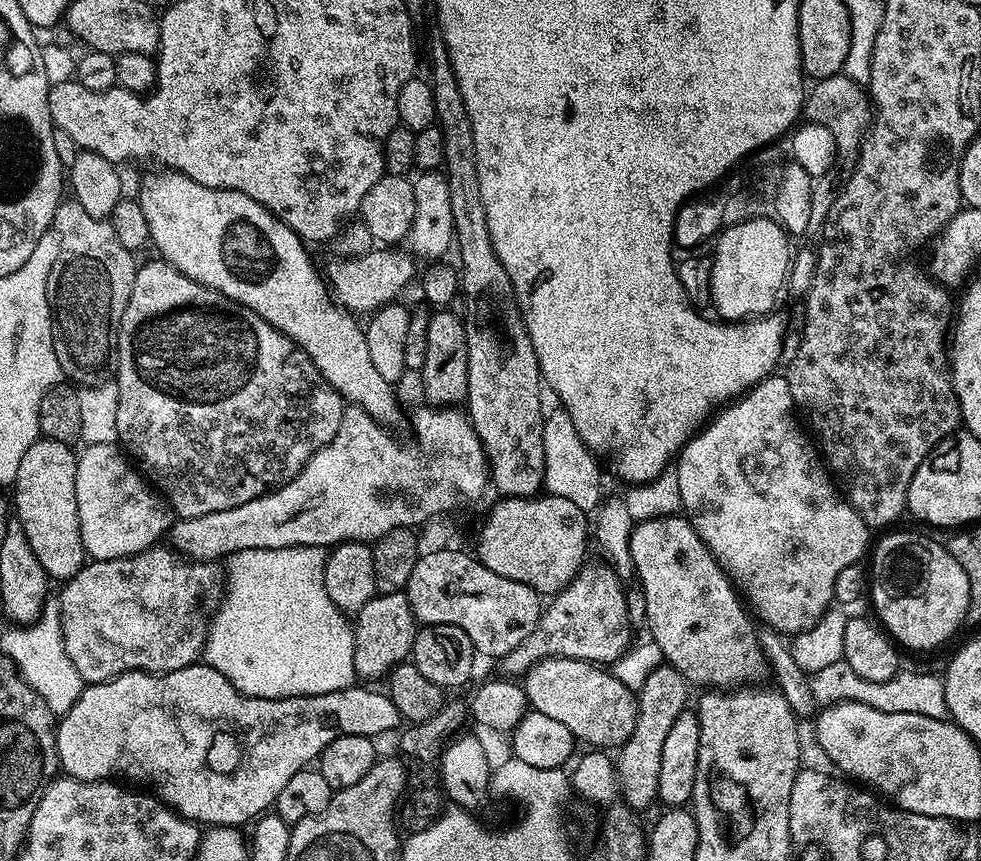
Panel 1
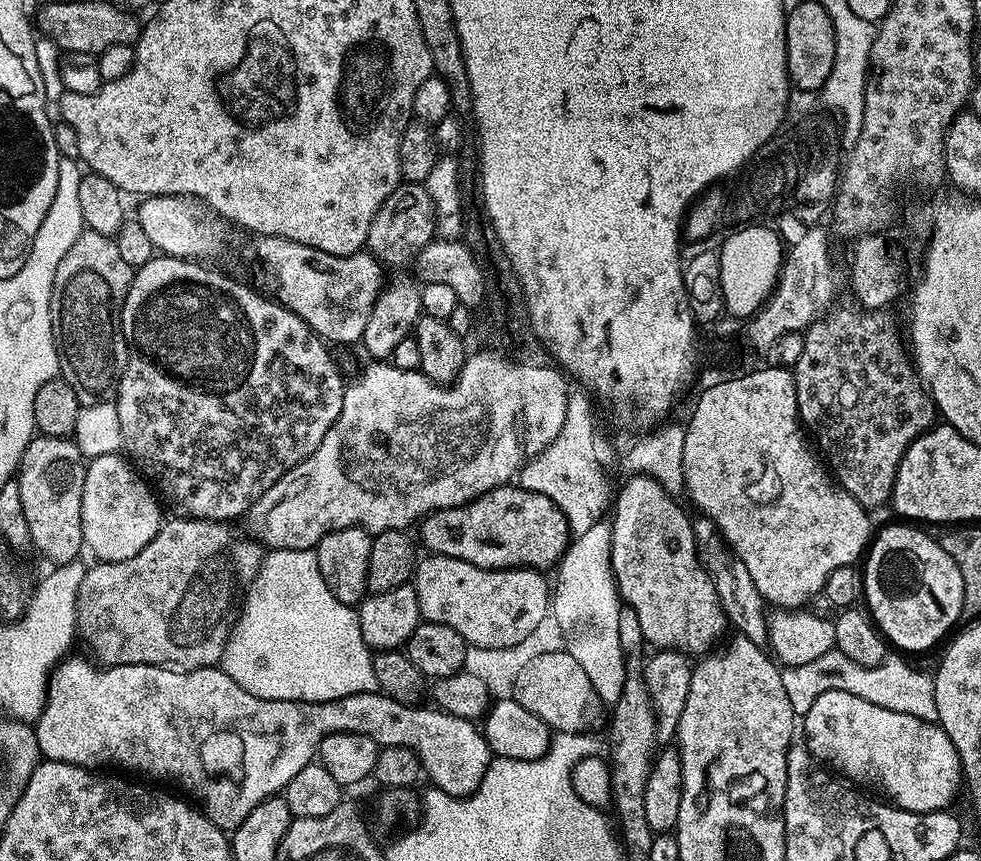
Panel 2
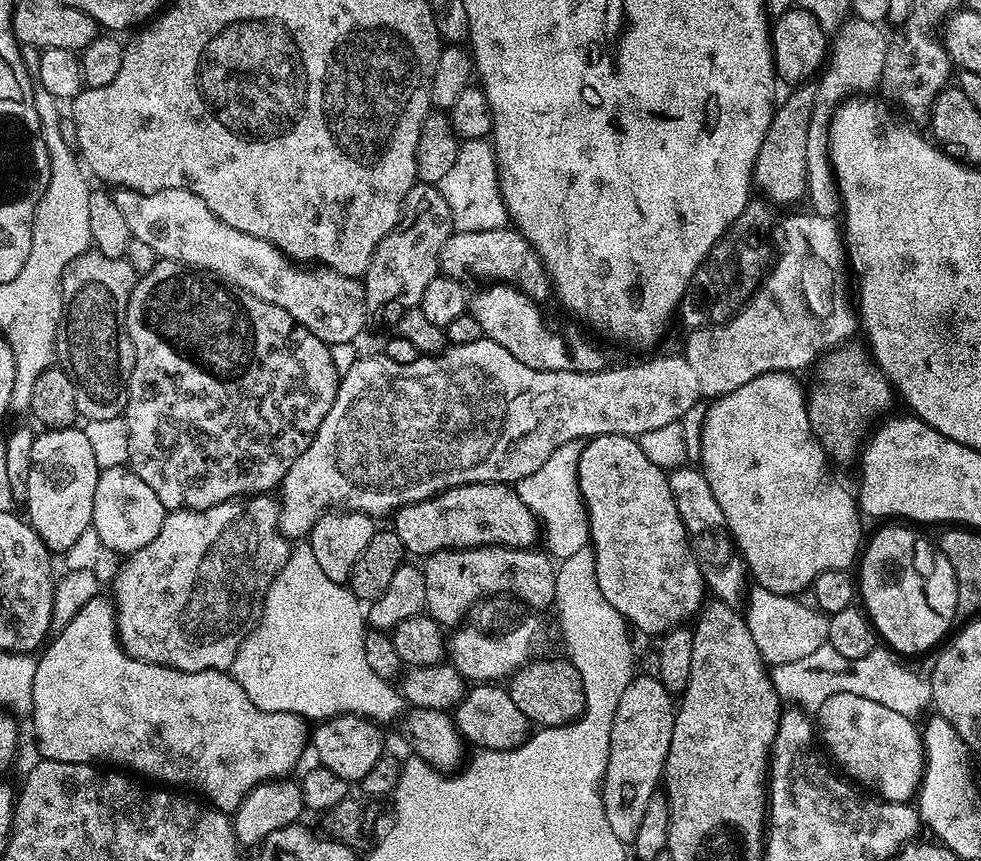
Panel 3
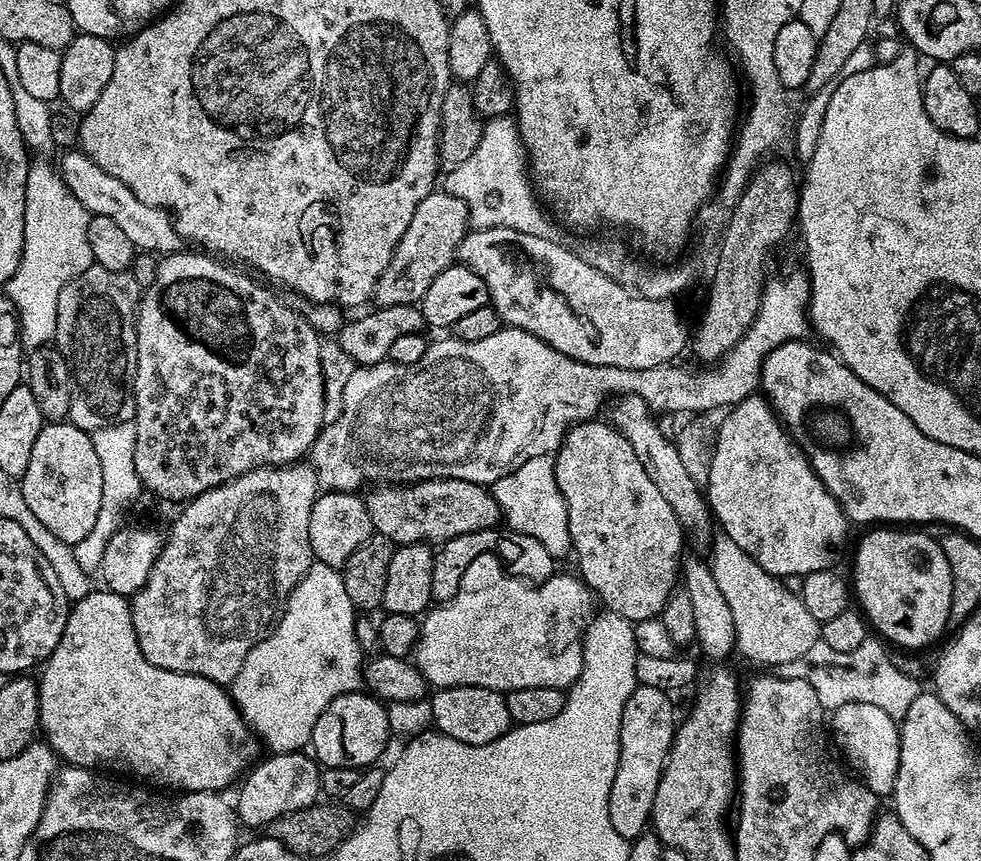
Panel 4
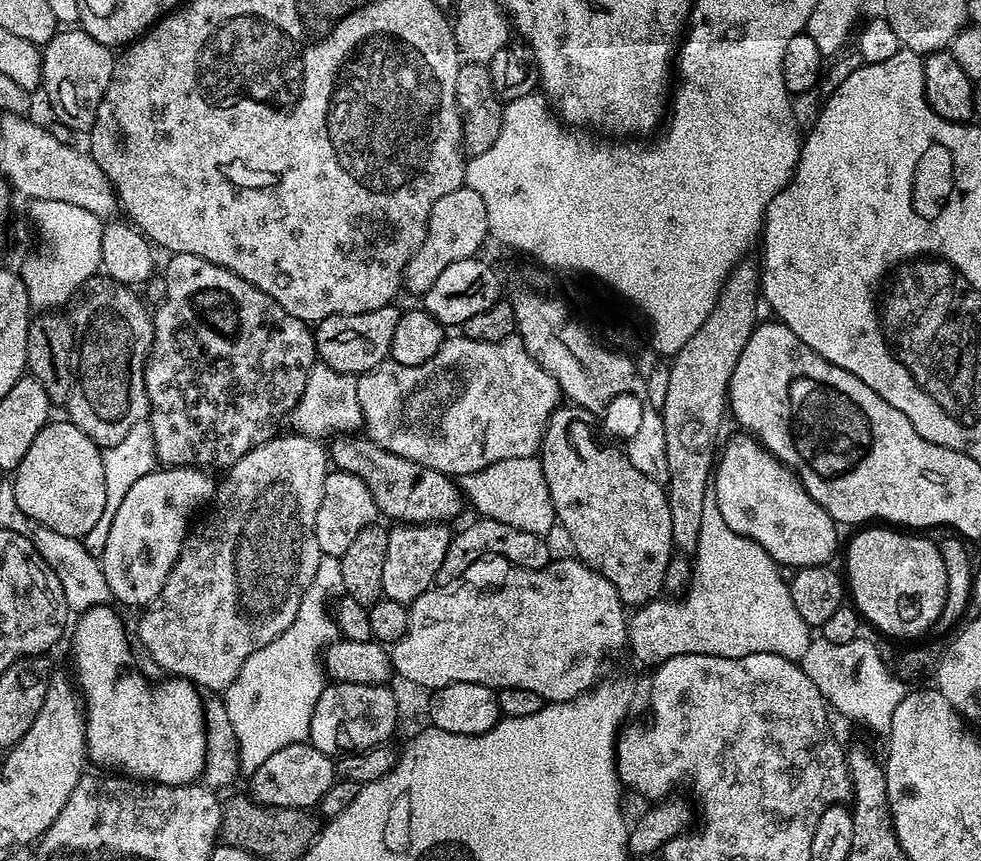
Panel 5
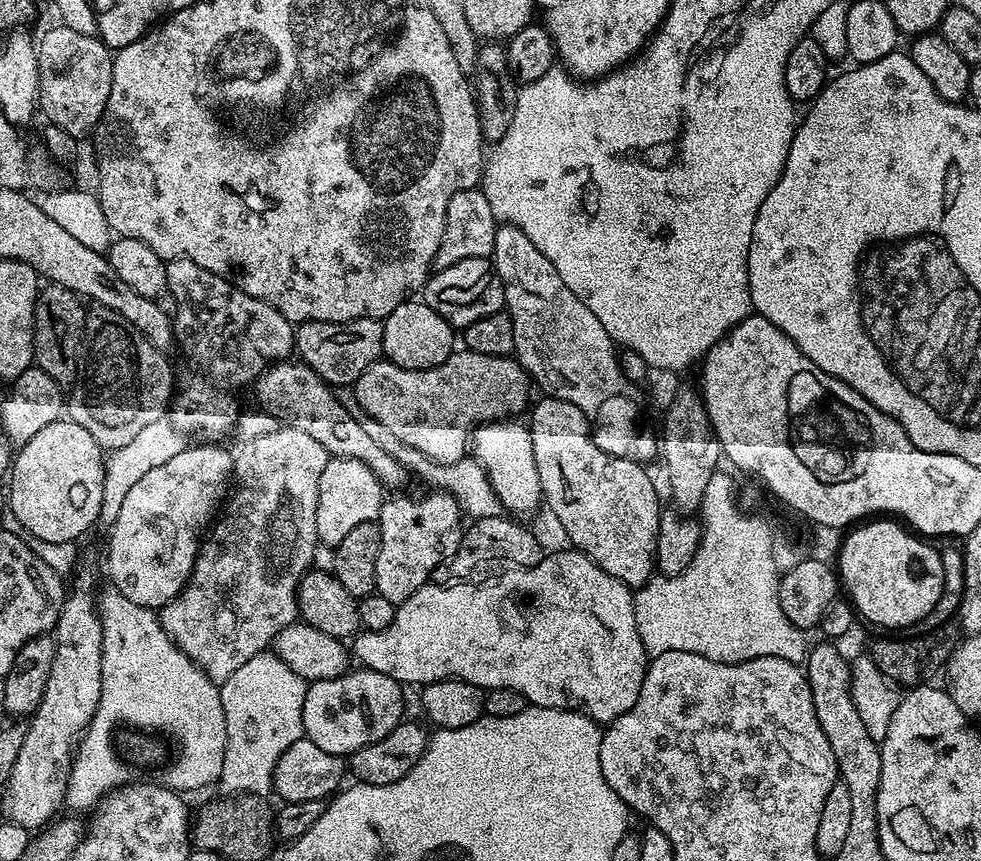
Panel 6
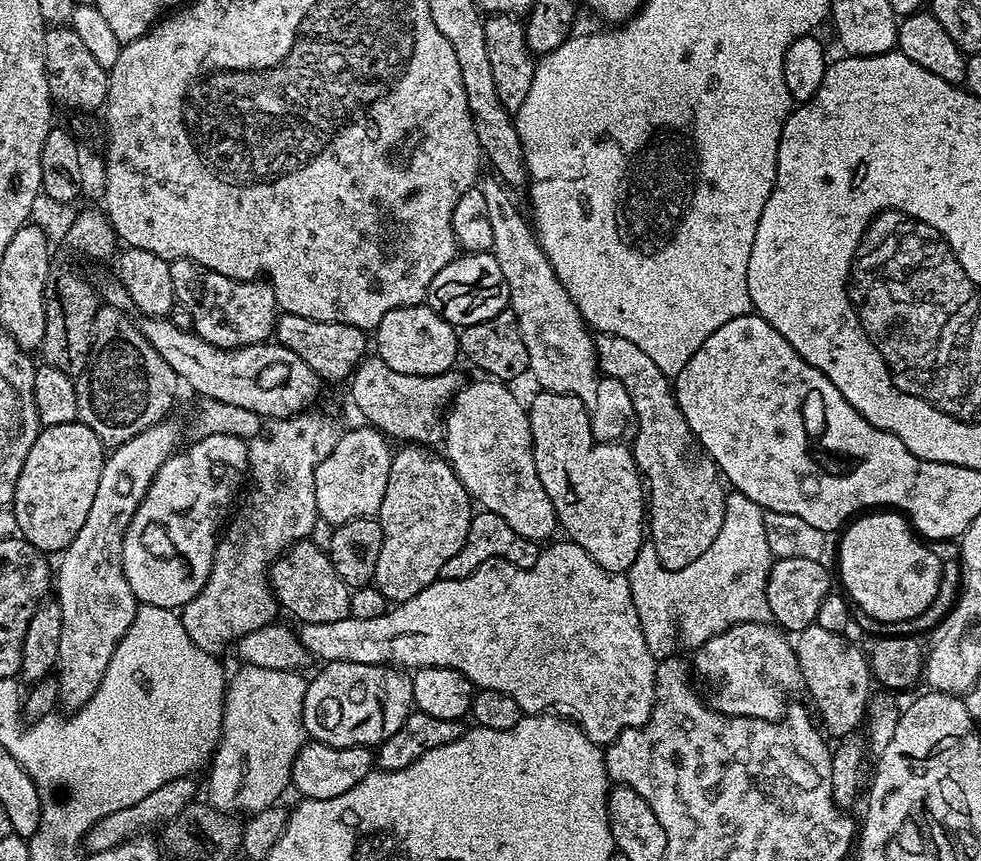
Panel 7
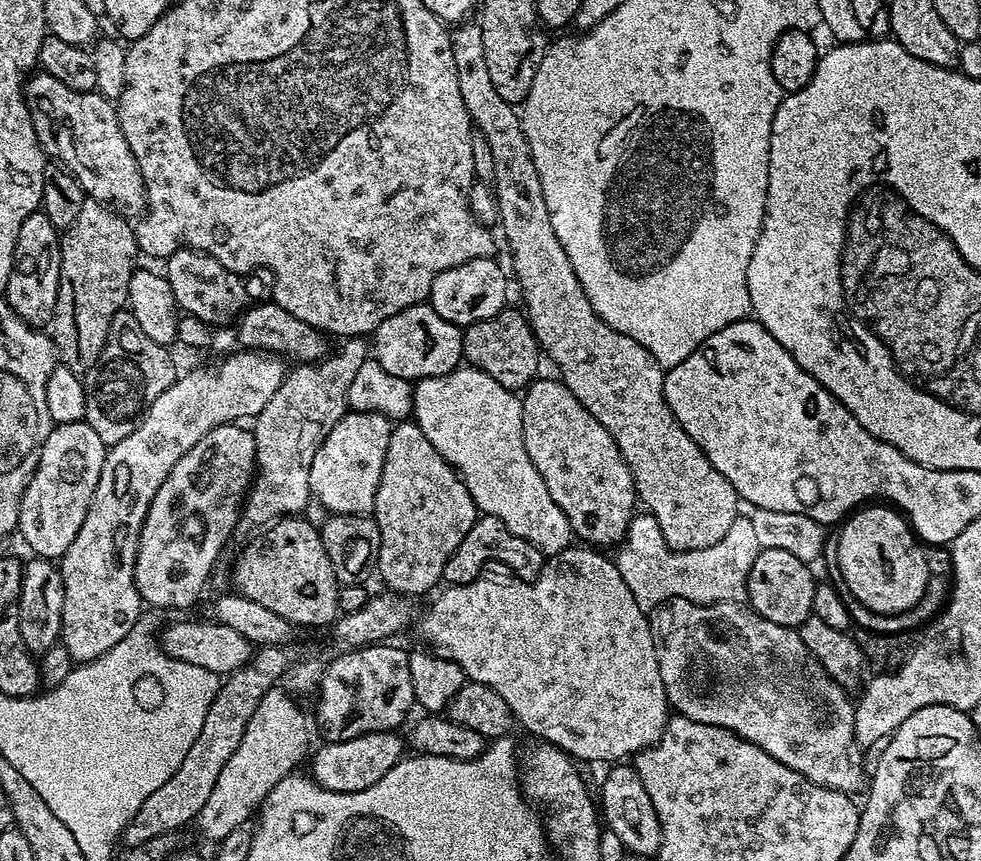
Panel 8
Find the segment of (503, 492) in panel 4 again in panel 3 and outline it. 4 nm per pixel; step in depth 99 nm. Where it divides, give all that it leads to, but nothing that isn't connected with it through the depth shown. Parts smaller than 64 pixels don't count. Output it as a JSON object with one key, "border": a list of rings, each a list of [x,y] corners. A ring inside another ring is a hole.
{"border":[[[571,440],[554,450],[546,462],[533,472],[515,483],[516,493],[536,519],[540,521],[542,538],[546,540],[545,549],[549,555],[562,561],[577,551],[586,548],[591,541],[589,534],[588,511],[578,486],[578,458],[581,457],[583,443]]]}

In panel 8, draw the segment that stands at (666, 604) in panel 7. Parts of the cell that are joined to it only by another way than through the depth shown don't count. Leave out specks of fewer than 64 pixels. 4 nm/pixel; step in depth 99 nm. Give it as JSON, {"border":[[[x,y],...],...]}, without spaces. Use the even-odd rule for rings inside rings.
{"border":[[[636,514],[628,524],[628,532],[618,548],[620,553],[615,553],[614,559],[618,574],[622,574],[622,582],[626,582],[630,594],[634,594],[634,602],[638,602],[640,608],[651,610],[675,596],[707,605],[747,601],[750,570],[760,549],[753,523],[744,514],[737,515],[734,526],[730,526],[722,542],[714,542],[714,546],[706,550],[689,552],[672,551],[666,538],[662,538],[662,530],[655,518]]]}

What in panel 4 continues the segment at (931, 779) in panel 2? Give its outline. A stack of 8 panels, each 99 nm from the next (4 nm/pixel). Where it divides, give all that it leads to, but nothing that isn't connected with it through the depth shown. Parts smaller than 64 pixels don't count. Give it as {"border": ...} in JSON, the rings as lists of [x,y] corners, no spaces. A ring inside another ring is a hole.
{"border":[[[846,702],[831,713],[830,736],[835,747],[844,751],[843,759],[846,764],[848,759],[849,764],[847,767],[862,783],[877,798],[891,797],[900,765],[900,729],[897,721],[876,706],[866,705],[865,702]]]}

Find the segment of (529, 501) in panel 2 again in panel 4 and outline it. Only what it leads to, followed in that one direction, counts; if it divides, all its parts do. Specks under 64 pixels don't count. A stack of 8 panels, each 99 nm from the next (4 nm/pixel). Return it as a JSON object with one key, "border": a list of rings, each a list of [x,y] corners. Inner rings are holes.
{"border":[[[434,478],[409,485],[385,484],[369,492],[372,493],[364,496],[364,505],[368,508],[373,529],[390,538],[397,546],[419,543],[439,546],[445,544],[447,540],[458,538],[458,534],[474,534],[474,530],[495,528],[502,520],[500,506],[485,485],[458,478]]]}

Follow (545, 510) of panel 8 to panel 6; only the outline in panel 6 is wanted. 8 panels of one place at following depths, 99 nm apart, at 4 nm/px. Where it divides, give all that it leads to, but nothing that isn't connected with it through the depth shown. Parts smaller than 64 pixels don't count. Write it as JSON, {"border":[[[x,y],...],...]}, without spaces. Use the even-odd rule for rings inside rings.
{"border":[[[512,418],[505,421],[487,421],[473,429],[470,441],[471,455],[476,462],[484,465],[490,486],[500,499],[502,508],[516,518],[524,518],[527,512],[534,511],[542,504],[531,429],[520,422]]]}

